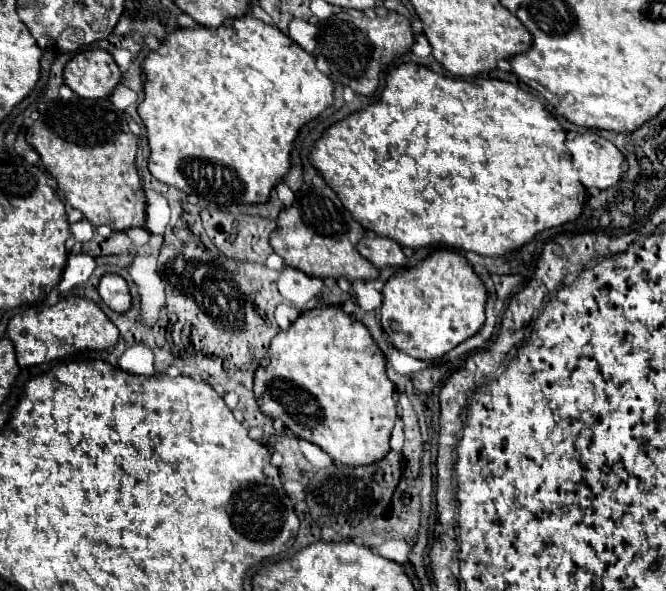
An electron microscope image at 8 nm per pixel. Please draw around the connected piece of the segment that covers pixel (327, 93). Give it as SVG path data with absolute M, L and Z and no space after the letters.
M250 14L232 20L228 26L222 24L218 28L206 28L206 26L178 28L178 30L166 34L160 48L150 52L146 56L146 60L142 62L142 72L144 72L146 80L144 80L144 100L138 106L138 116L142 118L142 122L146 126L146 138L148 138L148 148L150 148L150 158L148 158L150 174L164 184L170 184L170 186L174 186L174 188L178 188L186 194L196 194L200 200L214 202L218 206L220 204L260 204L260 202L268 202L272 188L278 182L282 182L282 176L290 168L290 160L288 160L290 146L292 146L292 140L296 138L298 130L306 122L316 118L320 112L324 112L334 100L332 98L334 84L326 74L322 74L316 68L314 56L308 54L306 50L302 50L294 40L290 40L276 26L270 26L262 20L256 20Z

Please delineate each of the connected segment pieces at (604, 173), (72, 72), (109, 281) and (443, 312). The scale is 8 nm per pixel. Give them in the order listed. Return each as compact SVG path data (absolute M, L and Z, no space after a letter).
M584 132L568 140L566 146L584 188L604 190L622 178L624 156L610 140L594 132Z
M100 48L80 50L64 66L64 84L82 98L108 98L120 80L122 72L112 54Z
M104 274L98 284L98 294L104 304L116 312L130 310L130 290L122 276L118 274Z
M440 248L416 266L388 278L382 288L380 324L394 348L418 360L440 360L482 328L486 296L488 292L468 260L450 248Z

